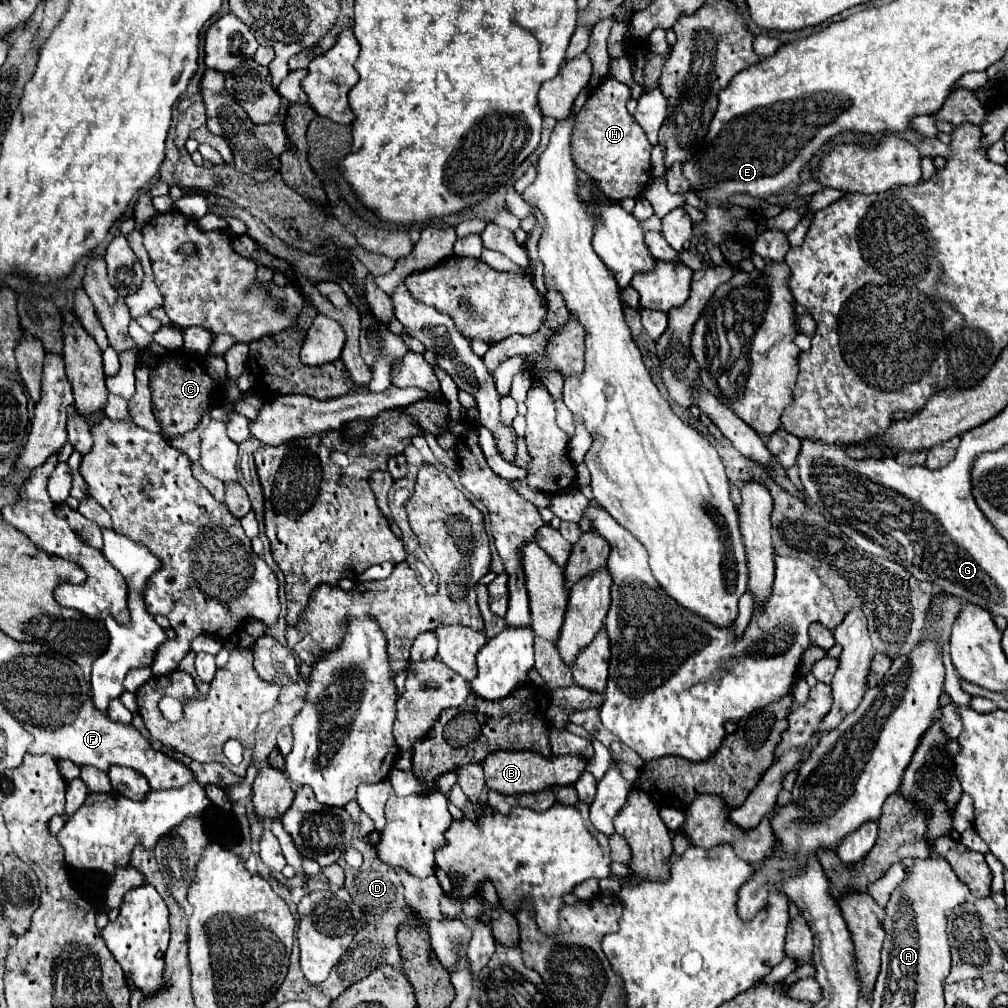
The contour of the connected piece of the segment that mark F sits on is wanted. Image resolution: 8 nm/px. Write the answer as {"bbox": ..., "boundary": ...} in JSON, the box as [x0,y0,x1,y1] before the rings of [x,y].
{"bbox":[27,702,193,790],"boundary":[[[85,702],[83,708],[79,710],[75,722],[71,726],[63,726],[55,732],[47,732],[37,726],[27,726],[27,730],[33,734],[33,744],[31,744],[31,754],[41,756],[41,754],[51,754],[55,760],[71,760],[77,766],[95,766],[99,770],[107,770],[109,766],[125,766],[131,768],[139,774],[143,774],[153,790],[171,790],[171,788],[183,788],[187,782],[193,780],[193,774],[189,768],[185,768],[181,762],[155,752],[149,742],[129,724],[117,724],[111,722],[109,716],[99,714],[91,702]]]}

